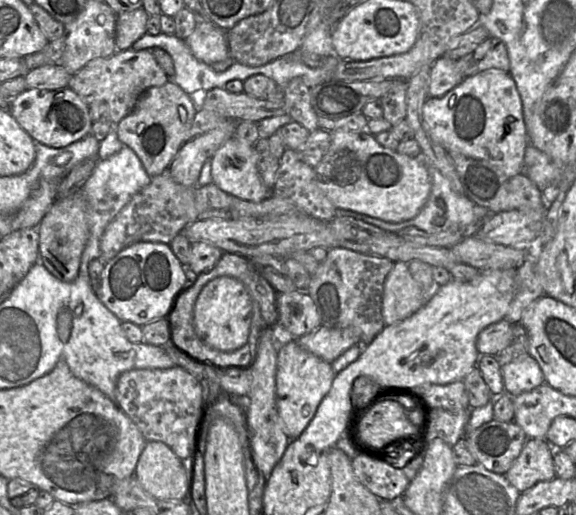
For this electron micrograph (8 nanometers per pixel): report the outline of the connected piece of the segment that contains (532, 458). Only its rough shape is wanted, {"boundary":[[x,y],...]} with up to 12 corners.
{"boundary":[[528,438],[504,476],[520,493],[554,478],[545,438]]}

